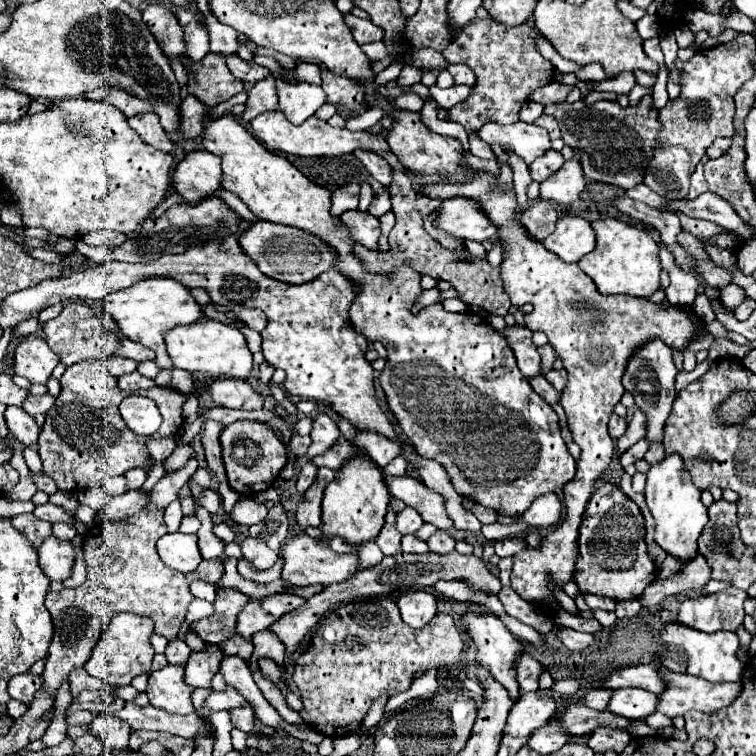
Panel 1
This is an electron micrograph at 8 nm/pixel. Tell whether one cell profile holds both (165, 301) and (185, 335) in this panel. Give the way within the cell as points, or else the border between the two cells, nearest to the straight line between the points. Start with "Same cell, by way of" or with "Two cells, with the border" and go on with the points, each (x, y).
Two cells, with the border (172, 360), (168, 356), (168, 352), (166, 352), (164, 332), (171, 330), (174, 326), (193, 324), (194, 322), (201, 321), (201, 319), (205, 319)

